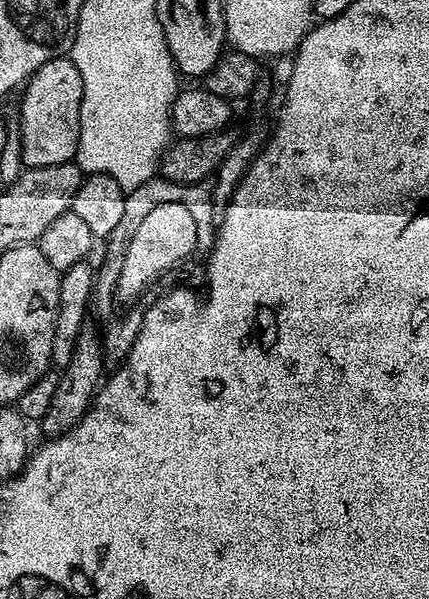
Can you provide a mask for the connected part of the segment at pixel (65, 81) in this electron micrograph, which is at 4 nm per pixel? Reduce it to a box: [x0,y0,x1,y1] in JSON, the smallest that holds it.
[18,56,82,168]

